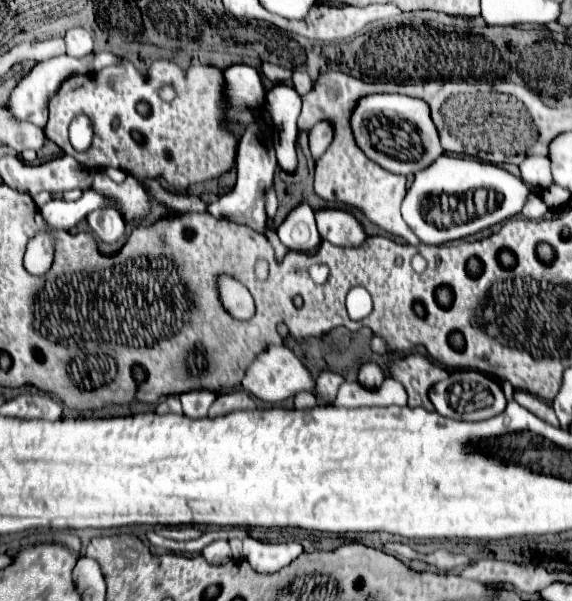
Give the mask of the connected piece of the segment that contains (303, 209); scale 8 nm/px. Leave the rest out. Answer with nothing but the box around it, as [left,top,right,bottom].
[278,203,322,253]

